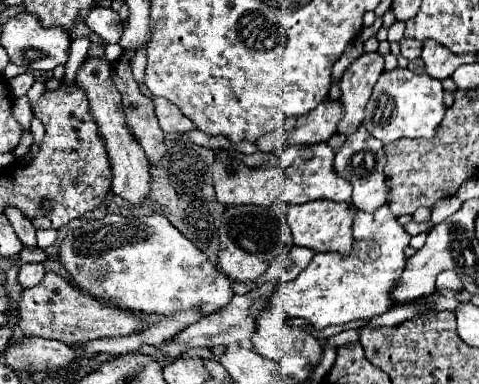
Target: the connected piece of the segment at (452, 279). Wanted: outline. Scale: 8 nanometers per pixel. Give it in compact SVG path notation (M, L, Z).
M447 270L447 272L441 272L441 274L437 276L437 290L439 290L439 292L443 292L443 290L461 292L461 290L463 290L463 284L461 284L461 280L457 278L455 272Z

